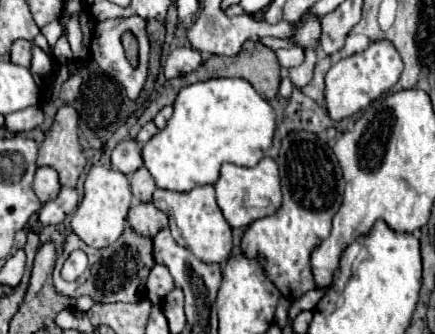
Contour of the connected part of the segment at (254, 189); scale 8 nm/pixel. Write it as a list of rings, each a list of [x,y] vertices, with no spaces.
[[[264,157],[256,167],[240,167],[234,163],[224,163],[214,187],[218,207],[224,219],[230,223],[230,227],[248,227],[252,221],[272,215],[282,203],[278,165],[270,157]]]

